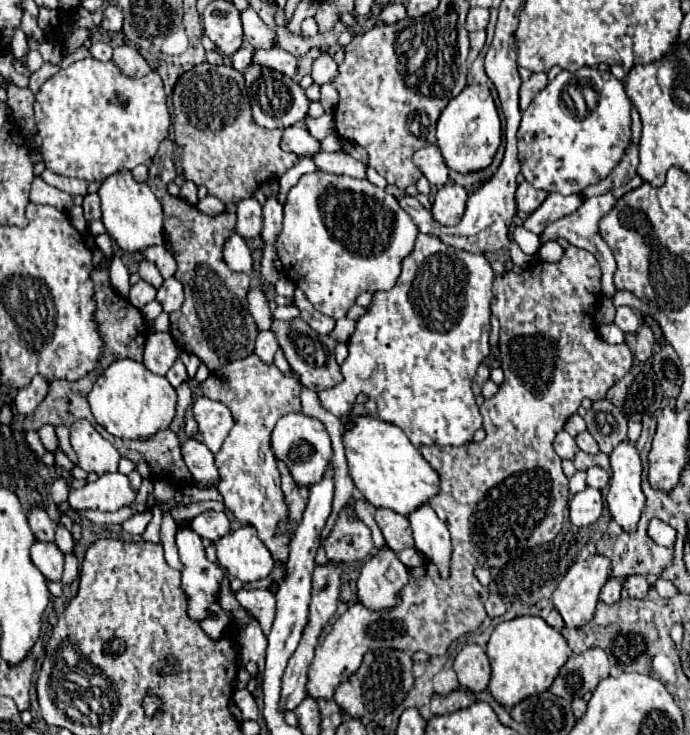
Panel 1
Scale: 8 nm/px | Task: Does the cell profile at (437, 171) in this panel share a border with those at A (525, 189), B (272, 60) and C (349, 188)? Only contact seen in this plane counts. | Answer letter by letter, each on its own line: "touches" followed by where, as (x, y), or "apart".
A: apart
B: apart
C: apart

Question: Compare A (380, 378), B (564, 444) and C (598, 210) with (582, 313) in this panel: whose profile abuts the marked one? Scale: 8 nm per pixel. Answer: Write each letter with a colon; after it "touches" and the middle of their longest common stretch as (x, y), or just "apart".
A: touches (446, 445)
B: touches (553, 446)
C: touches (597, 263)

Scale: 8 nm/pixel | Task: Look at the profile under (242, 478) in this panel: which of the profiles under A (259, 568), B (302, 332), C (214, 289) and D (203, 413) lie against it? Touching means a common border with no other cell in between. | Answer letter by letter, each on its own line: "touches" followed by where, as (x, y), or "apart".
A: touches (261, 541)
B: touches (298, 378)
C: touches (233, 361)
D: touches (231, 415)

